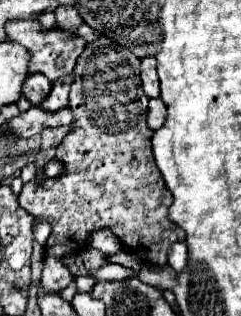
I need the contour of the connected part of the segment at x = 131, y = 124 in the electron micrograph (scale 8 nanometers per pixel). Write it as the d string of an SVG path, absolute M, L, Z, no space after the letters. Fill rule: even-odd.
M100 35L96 41L88 43L74 67L74 83L70 87L70 109L74 113L74 119L68 135L56 151L56 159L66 165L66 171L54 179L44 179L42 185L36 185L36 179L32 179L22 187L22 193L18 195L20 207L24 207L28 213L54 221L52 235L46 241L44 271L40 281L40 289L46 293L56 293L74 281L74 275L68 271L64 259L72 253L72 249L84 247L88 235L92 235L98 229L108 227L110 231L114 231L114 235L120 237L120 241L128 249L148 247L152 239L160 239L160 235L168 231L170 241L164 239L154 245L164 247L164 243L168 245L178 239L184 239L184 231L168 221L168 207L172 203L172 195L164 185L164 179L152 155L150 139L154 131L146 123L148 97L142 91L140 83L140 59L134 59L134 53L130 53L130 49L118 45L106 35Z

